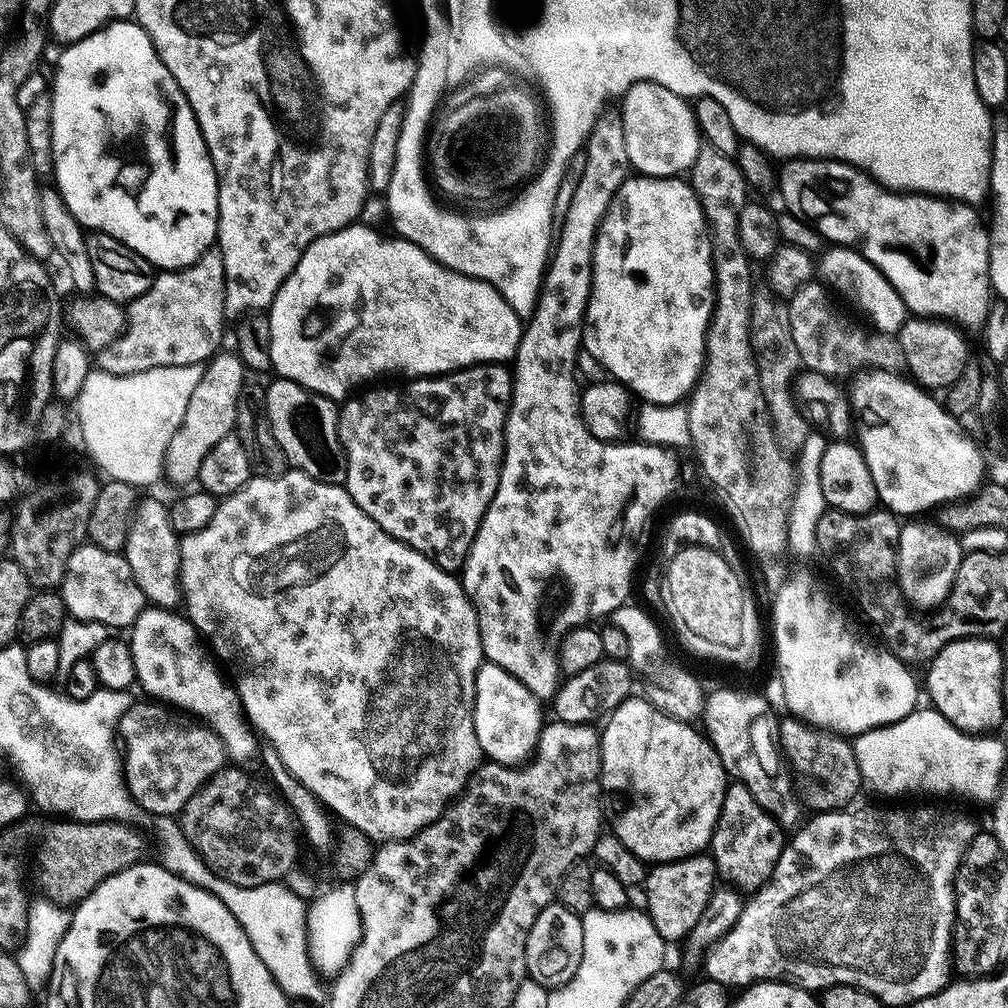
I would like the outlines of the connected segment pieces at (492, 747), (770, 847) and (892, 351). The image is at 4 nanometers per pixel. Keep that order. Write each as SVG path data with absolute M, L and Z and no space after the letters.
M483 663L476 675L476 701L473 704L474 732L481 744L483 755L499 766L516 766L520 760L520 740L531 741L539 736L541 701L522 686L502 666Z
M729 783L716 829L712 835L710 855L716 861L716 870L737 889L755 890L766 884L786 843L785 829L746 790L746 786Z
M818 282L804 284L796 292L791 293L787 301L788 328L794 338L799 363L809 372L833 378L848 376L851 372L860 374L865 370L899 369L898 366L905 363L899 343L891 335L879 330L867 332L862 325L855 324L846 313L839 312L832 305L833 293L823 283L820 284Z

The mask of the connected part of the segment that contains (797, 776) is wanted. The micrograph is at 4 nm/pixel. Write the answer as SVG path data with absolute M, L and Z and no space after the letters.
M791 714L785 717L778 724L778 739L801 801L807 807L809 804L813 813L847 809L862 792L858 758L851 743L843 735L805 723Z

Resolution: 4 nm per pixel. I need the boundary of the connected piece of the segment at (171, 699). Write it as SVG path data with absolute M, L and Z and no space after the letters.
M145 607L132 623L130 643L139 687L144 687L149 697L167 702L203 721L224 740L227 757L237 765L244 766L247 760L257 759L258 736L244 715L236 689L220 677L217 661L202 643L200 633L187 615L167 608Z

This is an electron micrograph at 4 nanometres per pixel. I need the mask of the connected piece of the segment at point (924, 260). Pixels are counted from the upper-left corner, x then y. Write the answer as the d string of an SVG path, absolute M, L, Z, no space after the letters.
M797 158L789 160L781 167L778 172L778 193L784 199L784 204L789 213L808 221L825 241L831 242L836 246L847 246L855 248L869 260L871 264L896 287L898 294L904 300L905 309L909 313L915 314L920 318L951 318L957 325L964 324L983 325L988 317L990 305L988 305L988 294L990 296L989 281L989 229L985 221L980 221L980 216L976 213L977 209L973 205L957 202L951 198L937 198L931 194L901 194L896 190L889 190L885 185L877 182L867 172L845 164L839 160L827 158Z

